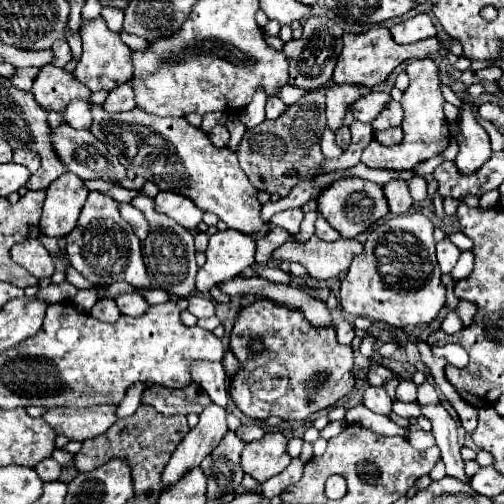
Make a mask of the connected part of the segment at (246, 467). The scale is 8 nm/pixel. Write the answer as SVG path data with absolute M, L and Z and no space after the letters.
M279 431L265 433L261 441L247 443L241 453L243 471L259 483L285 471L289 463L291 455L287 453L287 439Z

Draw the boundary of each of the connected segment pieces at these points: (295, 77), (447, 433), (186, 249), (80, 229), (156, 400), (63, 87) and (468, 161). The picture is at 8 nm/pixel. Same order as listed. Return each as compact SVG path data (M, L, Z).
M315 15L309 17L303 25L303 37L301 39L291 39L285 43L285 57L289 61L289 85L299 87L299 89L317 89L323 87L331 81L337 57L343 49L343 25L329 15Z
M423 405L421 415L431 419L433 423L433 435L437 439L437 447L441 449L441 459L447 467L447 475L469 483L469 477L465 477L463 473L463 459L459 453L461 447L457 441L457 427L453 417L443 405Z
M137 191L133 197L133 207L137 207L149 221L151 233L145 239L145 263L149 271L155 277L155 283L165 289L173 297L187 297L195 291L195 273L197 273L197 263L195 263L195 247L193 247L193 235L191 231L179 227L177 221L171 221L167 215L155 213L155 199L145 195L143 191Z
M97 191L89 193L85 207L79 215L77 227L65 237L65 251L71 265L95 285L127 281L137 289L151 287L151 279L143 263L139 239L135 237L131 225L127 225L127 221L121 219L117 201L113 201L103 193Z
M153 385L145 389L141 403L153 405L163 415L189 415L201 413L209 403L209 395L199 385L187 385L183 389L163 389L161 385Z
M51 65L41 67L39 75L33 81L31 93L43 111L55 111L63 115L68 104L74 100L89 101L91 91L83 87L73 73L65 69L57 69Z
M463 101L455 139L459 143L459 155L455 159L455 165L461 173L473 173L491 157L489 135L479 125L477 105L471 101Z

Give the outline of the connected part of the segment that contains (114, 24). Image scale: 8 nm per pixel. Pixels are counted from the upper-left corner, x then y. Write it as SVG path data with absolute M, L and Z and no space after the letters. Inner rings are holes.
M103 9L101 17L107 21L107 27L111 31L121 31L121 25L123 25L123 11L121 9Z

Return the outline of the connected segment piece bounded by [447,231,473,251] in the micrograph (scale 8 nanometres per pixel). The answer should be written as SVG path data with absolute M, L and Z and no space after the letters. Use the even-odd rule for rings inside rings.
M459 231L449 233L449 235L447 235L447 239L449 239L449 241L453 241L453 245L457 245L461 251L465 251L465 249L471 249L471 247L473 247L471 239L469 239L469 237L465 237L465 235L463 235L463 233L459 233Z

